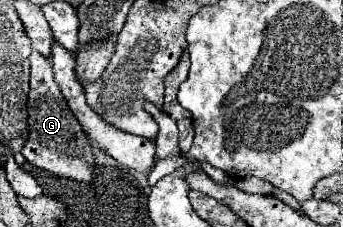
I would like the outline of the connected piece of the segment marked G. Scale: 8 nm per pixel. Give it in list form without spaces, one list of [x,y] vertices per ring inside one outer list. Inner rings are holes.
[[[30,53],[30,93],[28,93],[28,141],[22,147],[22,155],[28,163],[66,179],[80,183],[92,183],[94,179],[94,147],[72,109],[68,107],[58,83],[54,81],[54,71],[50,59]]]

